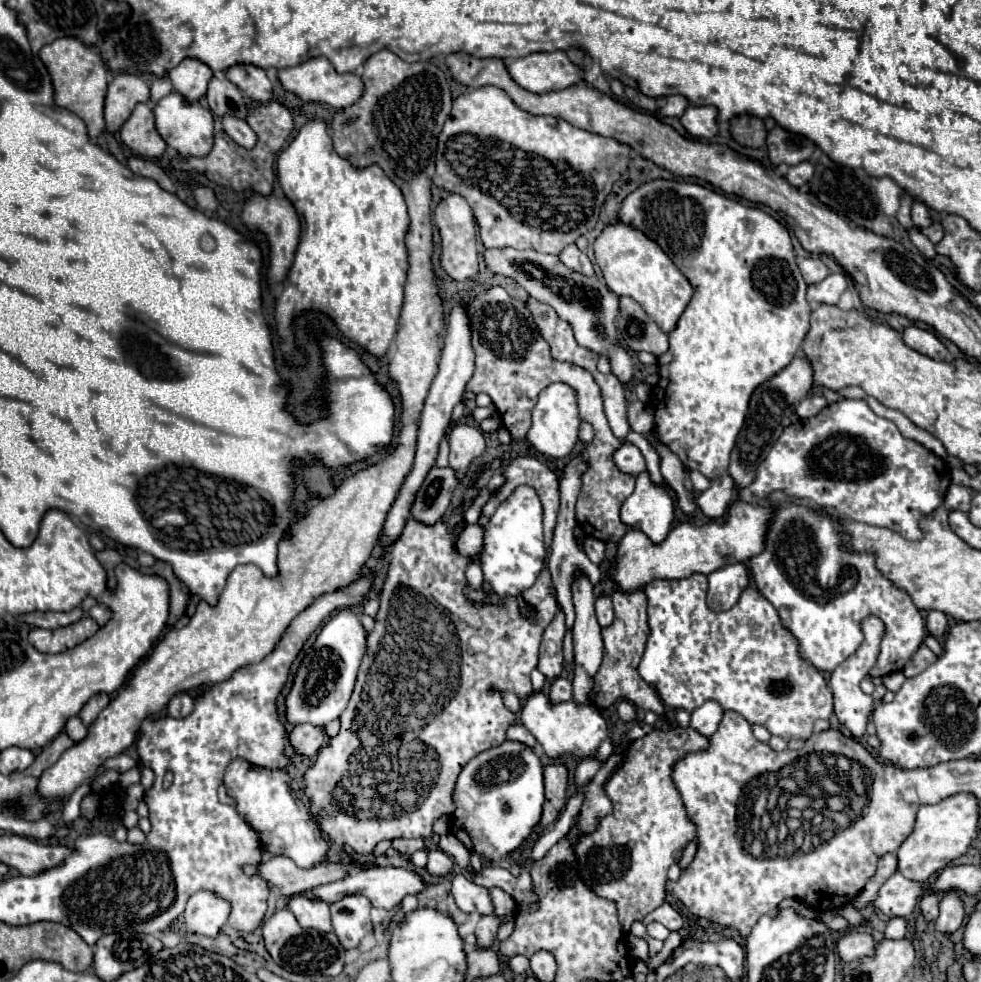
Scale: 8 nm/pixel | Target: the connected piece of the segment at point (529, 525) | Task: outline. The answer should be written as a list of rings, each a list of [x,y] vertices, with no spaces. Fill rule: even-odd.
[[[522,485],[490,517],[488,529],[484,533],[484,551],[480,559],[484,579],[492,585],[494,593],[514,595],[520,599],[520,593],[534,585],[544,565],[544,553],[542,505],[536,491],[528,485]]]

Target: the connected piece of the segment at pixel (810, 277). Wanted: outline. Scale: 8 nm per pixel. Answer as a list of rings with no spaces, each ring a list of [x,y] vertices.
[[[806,257],[806,259],[802,259],[800,263],[800,271],[802,271],[802,277],[804,277],[804,281],[810,285],[810,283],[820,283],[830,271],[828,271],[828,267],[820,261],[820,259],[812,259],[812,257]]]

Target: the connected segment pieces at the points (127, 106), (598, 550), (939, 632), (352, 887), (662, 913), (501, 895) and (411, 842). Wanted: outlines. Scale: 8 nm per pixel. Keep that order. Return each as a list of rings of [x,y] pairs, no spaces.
[[[124,73],[110,83],[108,95],[104,101],[104,121],[106,121],[108,133],[116,133],[138,103],[148,103],[150,79],[152,75]]]
[[[586,537],[582,549],[584,549],[584,553],[590,557],[592,563],[600,565],[600,563],[604,561],[604,541],[598,541],[598,539],[594,539],[594,537]]]
[[[930,611],[926,617],[926,627],[928,631],[938,639],[944,641],[946,639],[946,631],[948,631],[948,621],[946,615],[942,611]]]
[[[370,867],[370,869],[356,869],[356,871],[350,871],[344,879],[340,881],[334,881],[334,883],[326,883],[326,885],[320,885],[316,887],[312,893],[316,899],[322,899],[326,903],[334,903],[338,899],[342,899],[344,895],[348,893],[362,893],[366,895],[374,907],[384,907],[384,909],[394,909],[400,905],[400,901],[406,897],[406,895],[416,895],[420,893],[422,889],[426,887],[424,883],[424,877],[418,875],[416,871],[412,869],[402,869],[402,867]]]
[[[662,903],[660,907],[656,907],[652,913],[648,913],[648,915],[642,919],[644,925],[650,925],[650,923],[654,923],[654,921],[662,923],[662,925],[668,927],[670,931],[678,931],[678,929],[682,929],[682,925],[684,925],[682,915],[680,915],[678,911],[674,911],[668,903]]]
[[[490,887],[490,895],[492,895],[492,901],[494,901],[494,913],[500,917],[500,919],[506,919],[508,915],[512,915],[516,911],[516,903],[514,899],[504,893],[502,889],[498,887]]]
[[[394,839],[392,847],[396,851],[400,851],[402,855],[412,855],[418,849],[426,849],[426,845],[424,845],[422,839]]]

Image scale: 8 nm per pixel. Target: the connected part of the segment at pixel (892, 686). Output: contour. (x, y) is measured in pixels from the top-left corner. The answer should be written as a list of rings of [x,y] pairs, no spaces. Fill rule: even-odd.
[[[896,671],[896,673],[890,673],[890,675],[884,677],[884,685],[886,685],[892,693],[898,693],[904,681],[906,681],[906,677],[904,677],[902,671]]]

